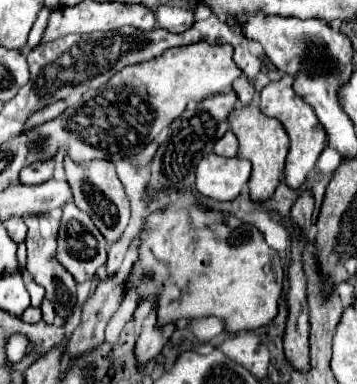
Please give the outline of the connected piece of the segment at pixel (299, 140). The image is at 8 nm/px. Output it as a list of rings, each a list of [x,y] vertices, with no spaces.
[[[283,76],[277,82],[269,82],[259,94],[259,98],[261,98],[259,108],[261,108],[263,114],[267,114],[271,118],[277,118],[283,124],[283,128],[287,130],[291,144],[289,144],[289,154],[287,154],[287,160],[285,160],[285,182],[291,188],[299,188],[307,180],[307,174],[313,170],[321,150],[325,148],[327,136],[325,136],[325,128],[321,126],[319,118],[315,116],[313,108],[295,94],[291,84],[293,84],[291,76]]]

